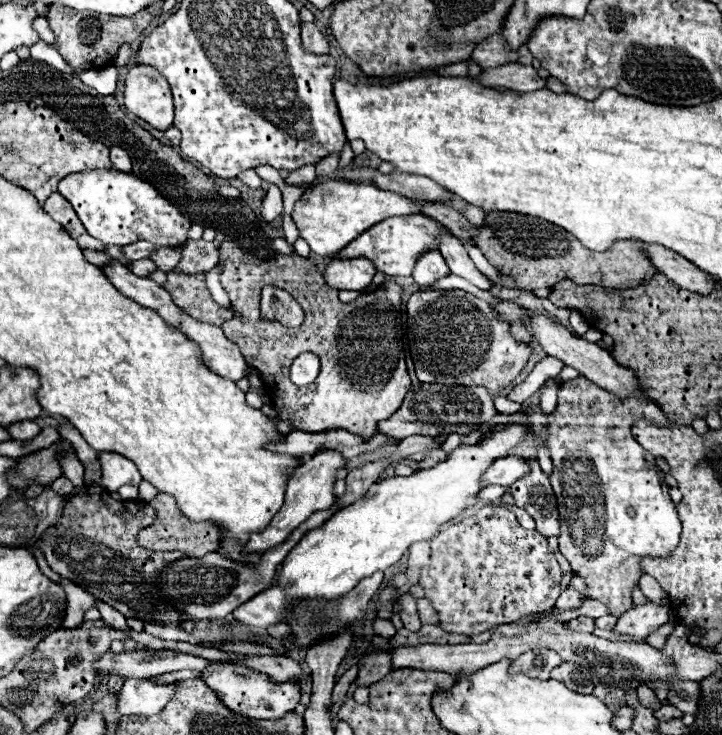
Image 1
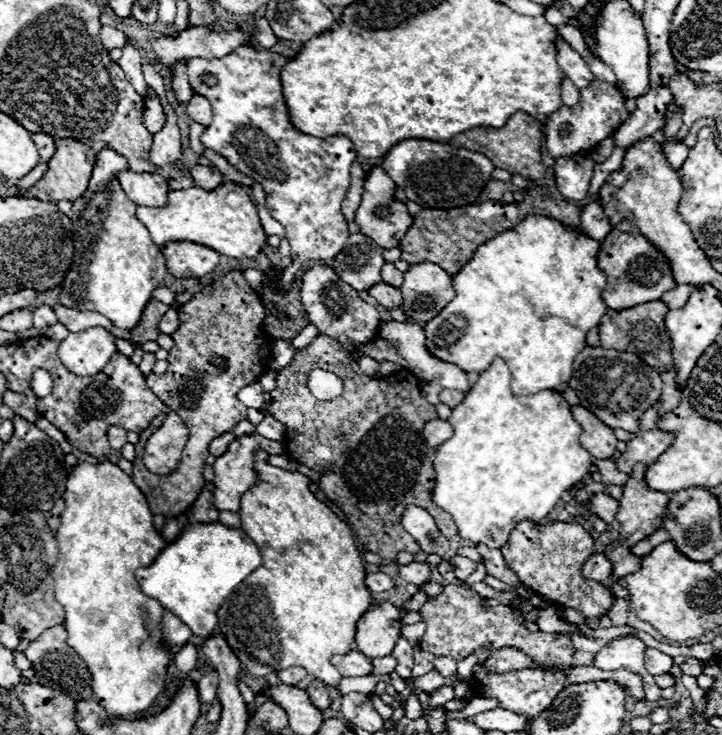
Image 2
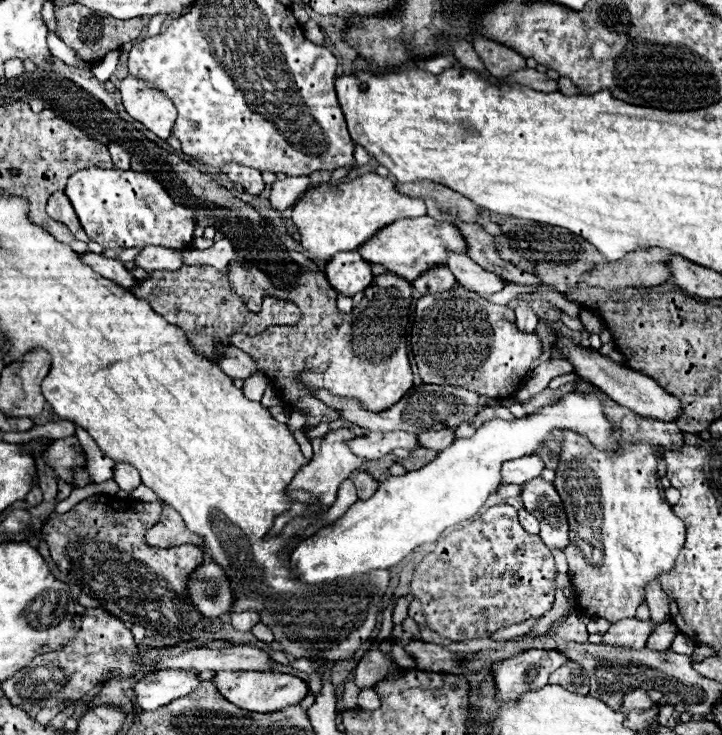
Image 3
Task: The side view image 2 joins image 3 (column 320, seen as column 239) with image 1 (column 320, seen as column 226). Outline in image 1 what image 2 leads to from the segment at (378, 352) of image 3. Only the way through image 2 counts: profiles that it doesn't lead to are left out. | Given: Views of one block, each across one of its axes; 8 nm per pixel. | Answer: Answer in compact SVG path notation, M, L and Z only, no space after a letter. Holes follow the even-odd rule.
M226 240L220 246L220 260L220 282L232 300L232 308L240 314L240 318L228 320L222 330L240 348L246 362L260 372L264 390L270 396L270 404L278 410L280 418L292 422L292 426L302 432L348 430L362 438L376 436L376 424L392 416L410 390L410 376L402 348L402 322L406 312L402 304L402 286L398 286L394 280L386 280L374 292L358 296L350 304L342 304L338 300L338 290L326 284L322 272L318 272L308 258L300 256L300 260L288 260L288 256L276 256L274 260L258 260L250 256L250 252L240 250L232 240ZM266 284L286 290L304 308L306 318L298 328L288 328L278 322L264 322L260 318L260 290ZM304 352L312 352L320 358L320 374L312 384L298 388L290 380L290 366L296 356Z

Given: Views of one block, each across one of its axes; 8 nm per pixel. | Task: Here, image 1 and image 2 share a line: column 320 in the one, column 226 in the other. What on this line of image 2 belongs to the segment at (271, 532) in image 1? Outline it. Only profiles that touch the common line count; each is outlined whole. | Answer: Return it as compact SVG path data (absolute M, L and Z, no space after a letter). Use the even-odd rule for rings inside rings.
M248 434L248 436L236 438L228 446L228 452L224 456L218 456L216 462L212 464L212 468L214 468L214 486L216 486L216 490L214 490L214 506L218 510L238 512L242 494L258 484L258 474L254 470L254 452L258 448L264 450L266 454L282 454L284 452L284 444L282 442L274 442L274 440L268 440L268 438L262 438L260 434Z

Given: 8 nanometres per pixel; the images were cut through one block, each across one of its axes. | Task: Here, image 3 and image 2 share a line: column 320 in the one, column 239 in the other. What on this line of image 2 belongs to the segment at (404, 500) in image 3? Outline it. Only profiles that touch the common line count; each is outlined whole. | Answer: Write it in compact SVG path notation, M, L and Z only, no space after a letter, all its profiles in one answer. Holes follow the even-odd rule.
M220 522L190 524L160 552L152 566L136 570L136 580L146 596L156 598L166 610L176 612L176 616L180 616L196 636L208 638L216 628L216 614L222 602L260 564L260 550L242 530Z

